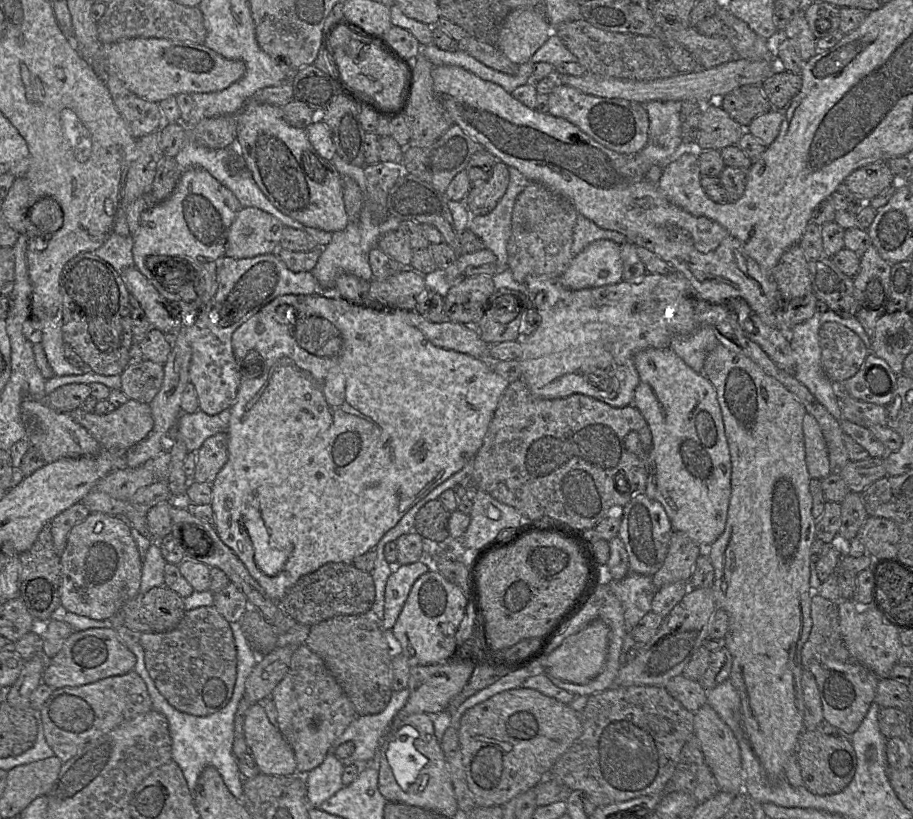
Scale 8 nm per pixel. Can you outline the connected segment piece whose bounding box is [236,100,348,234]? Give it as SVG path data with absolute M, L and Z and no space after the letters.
M248 100L242 110L236 114L236 146L240 155L243 157L246 167L251 173L254 181L268 198L270 203L285 215L292 219L309 227L321 229L324 231L331 232L332 234L337 231L345 229L348 224L348 216L345 210L343 201L343 189L342 189L342 176L336 169L336 167L328 160L324 159L319 155L315 148L310 143L306 129L297 128L289 125L282 116L282 106L271 105L271 104L259 104L259 103L248 103Z

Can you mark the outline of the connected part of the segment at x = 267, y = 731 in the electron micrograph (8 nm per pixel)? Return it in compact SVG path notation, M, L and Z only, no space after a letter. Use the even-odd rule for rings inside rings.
M258 702L251 704L246 712L243 737L252 751L260 773L267 775L297 773L291 746L278 728L269 721L265 710Z

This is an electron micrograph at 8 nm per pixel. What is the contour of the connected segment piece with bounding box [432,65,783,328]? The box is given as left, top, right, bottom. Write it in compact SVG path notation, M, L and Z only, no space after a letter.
M452 65L434 66L433 91L454 124L483 145L498 161L520 171L529 181L539 182L569 199L578 214L600 228L623 234L627 242L645 247L680 271L689 281L697 297L710 303L726 303L731 299L745 300L763 323L781 328L782 300L773 279L744 250L741 242L722 225L704 216L694 216L674 205L659 191L656 184L635 172L633 155L623 155L595 141L568 120L530 109L499 84Z

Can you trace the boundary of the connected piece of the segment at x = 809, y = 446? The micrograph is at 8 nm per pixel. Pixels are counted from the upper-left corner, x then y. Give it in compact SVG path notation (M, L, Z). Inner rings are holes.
M809 414L803 418L805 462L811 479L822 480L830 473L829 457L825 439L817 421Z

